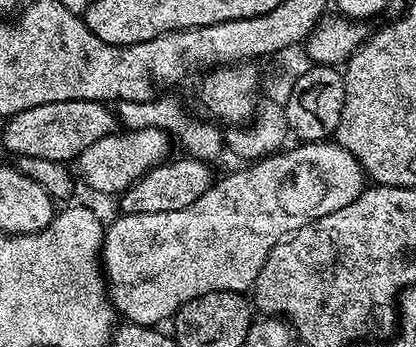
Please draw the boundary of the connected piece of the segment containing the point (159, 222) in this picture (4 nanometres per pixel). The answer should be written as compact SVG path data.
M280 149L273 155L268 155L265 159L257 159L244 167L241 171L234 171L225 179L217 178L214 185L208 191L195 196L193 203L182 209L172 212L158 213L134 213L121 214L120 219L116 219L111 224L107 224L104 234L104 250L102 252L102 271L106 276L107 286L110 288L110 298L117 312L120 311L125 316L125 320L137 323L140 327L156 327L163 319L171 320L182 305L186 305L192 299L202 297L206 293L215 291L238 291L247 292L255 284L258 273L262 265L266 265L266 257L283 239L293 235L298 229L302 229L306 224L312 223L318 217L326 217L326 193L312 193L312 181L294 181L292 173L294 171L294 155L287 149Z

